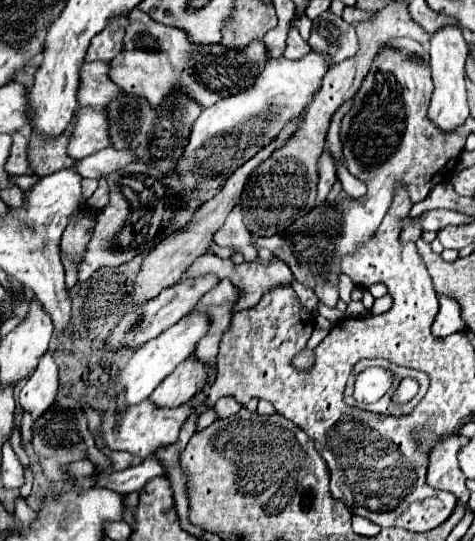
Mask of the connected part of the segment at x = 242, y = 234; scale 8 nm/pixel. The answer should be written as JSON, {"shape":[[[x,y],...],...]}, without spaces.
{"shape":[[[236,206],[234,212],[228,216],[228,220],[220,228],[218,236],[214,236],[214,242],[218,246],[236,248],[244,256],[244,260],[248,260],[248,262],[254,262],[258,258],[256,248],[252,246],[252,236],[250,236],[248,228],[242,222],[242,210],[240,210],[240,206]]]}

